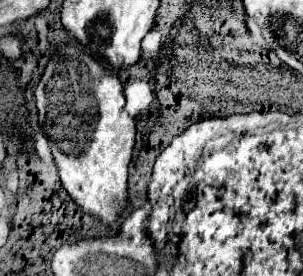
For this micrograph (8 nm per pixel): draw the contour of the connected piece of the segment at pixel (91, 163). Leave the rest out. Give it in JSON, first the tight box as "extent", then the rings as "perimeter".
{"extent":[34,46,136,224],"perimeter":[[[66,46],[58,50],[46,64],[42,78],[34,88],[34,96],[40,114],[40,128],[46,134],[50,150],[58,162],[62,186],[84,214],[94,216],[104,224],[114,224],[124,212],[124,208],[130,204],[128,174],[130,174],[134,136],[136,136],[136,126],[134,126],[136,120],[124,108],[122,82],[112,70],[98,64],[86,52],[74,46]]]}

